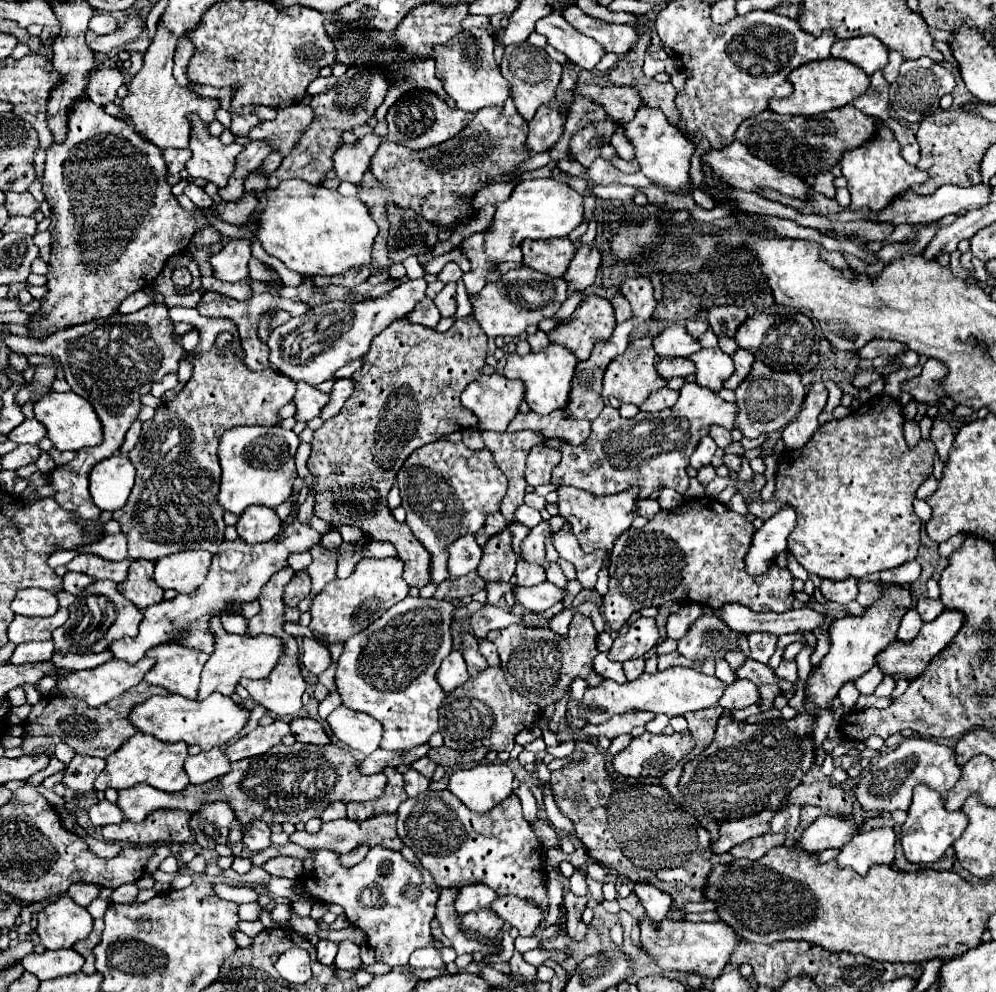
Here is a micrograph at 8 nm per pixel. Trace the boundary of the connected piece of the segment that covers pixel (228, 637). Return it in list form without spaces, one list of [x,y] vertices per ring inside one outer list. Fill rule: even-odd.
[[[215,616],[211,620],[209,630],[215,636],[215,652],[209,656],[209,660],[207,660],[205,668],[203,668],[197,700],[205,700],[211,692],[219,692],[223,696],[233,696],[241,678],[251,678],[251,680],[267,678],[271,674],[271,670],[275,668],[281,652],[283,652],[283,642],[279,638],[273,638],[273,636],[251,638],[251,636],[229,634],[221,626],[219,618],[215,618]]]

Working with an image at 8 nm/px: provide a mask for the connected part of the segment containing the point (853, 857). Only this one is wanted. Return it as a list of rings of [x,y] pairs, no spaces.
[[[879,828],[859,832],[849,844],[841,848],[837,856],[839,868],[853,868],[865,876],[875,864],[893,864],[895,860],[895,832],[893,828]]]

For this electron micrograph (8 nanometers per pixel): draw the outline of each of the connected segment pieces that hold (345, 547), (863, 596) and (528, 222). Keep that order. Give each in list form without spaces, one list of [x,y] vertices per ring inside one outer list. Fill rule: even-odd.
[[[343,542],[337,550],[337,578],[339,579],[349,577],[362,558],[353,546]]]
[[[865,580],[865,582],[859,584],[859,596],[857,596],[857,602],[859,602],[861,606],[873,604],[879,596],[881,596],[879,582],[875,582],[875,580]]]
[[[545,178],[545,180],[523,180],[519,184],[515,184],[509,200],[505,202],[497,202],[495,204],[495,214],[493,214],[493,222],[487,230],[471,234],[469,238],[465,238],[463,242],[459,242],[459,248],[463,252],[463,256],[471,262],[471,272],[463,274],[463,282],[467,286],[467,292],[479,292],[479,288],[483,288],[485,284],[485,274],[489,272],[489,268],[493,264],[501,264],[501,262],[521,262],[521,248],[519,244],[523,240],[549,240],[549,238],[565,238],[569,236],[569,232],[573,228],[577,228],[583,220],[583,198],[567,184],[553,180],[553,178]]]

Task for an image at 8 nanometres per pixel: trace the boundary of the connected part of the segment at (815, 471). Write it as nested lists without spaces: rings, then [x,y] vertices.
[[[887,394],[873,396],[847,418],[823,424],[801,448],[799,456],[797,450],[785,450],[779,456],[779,468],[775,474],[775,494],[771,500],[761,498],[761,488],[767,482],[763,474],[755,474],[751,482],[741,482],[731,476],[716,476],[705,488],[705,496],[717,498],[721,490],[733,486],[743,496],[749,512],[761,520],[771,518],[785,504],[795,508],[797,528],[789,536],[789,552],[809,574],[815,574],[819,578],[867,578],[869,574],[895,568],[899,564],[905,564],[907,560],[915,560],[917,550],[921,546],[921,520],[913,512],[913,500],[917,488],[933,472],[935,454],[933,442],[919,442],[915,448],[907,446],[903,438],[904,424],[901,404],[895,398]]]

